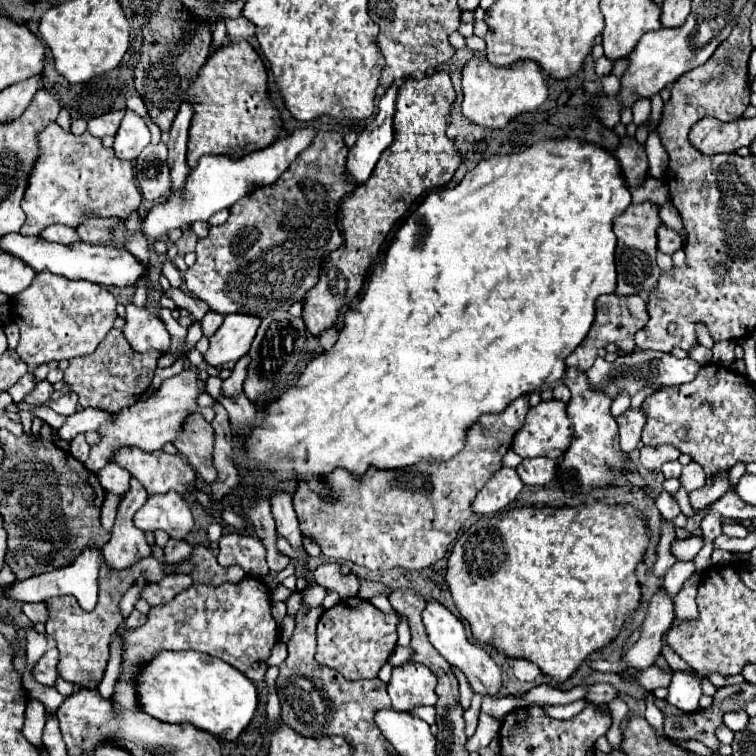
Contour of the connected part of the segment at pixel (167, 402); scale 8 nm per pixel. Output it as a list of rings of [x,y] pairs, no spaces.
[[[184,370],[182,374],[162,382],[162,386],[158,388],[156,394],[152,394],[148,398],[140,398],[134,406],[122,408],[120,412],[112,414],[110,422],[100,424],[98,433],[102,439],[96,446],[90,448],[90,456],[84,466],[90,472],[98,472],[104,464],[108,464],[112,460],[115,450],[126,448],[126,446],[140,448],[144,452],[160,450],[166,442],[174,440],[174,434],[178,434],[178,430],[182,430],[182,422],[190,414],[190,410],[198,408],[198,404],[196,404],[198,394],[200,394],[198,376],[194,370]]]

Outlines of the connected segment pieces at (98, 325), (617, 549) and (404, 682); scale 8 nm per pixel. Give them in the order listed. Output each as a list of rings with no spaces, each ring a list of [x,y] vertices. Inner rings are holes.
[[[42,270],[30,288],[12,298],[12,320],[20,328],[16,352],[32,370],[44,362],[92,354],[116,320],[116,298],[94,282],[68,280]]]
[[[626,504],[510,508],[496,516],[478,518],[458,538],[448,558],[446,582],[458,612],[468,620],[472,636],[480,644],[502,648],[508,658],[530,660],[544,674],[564,682],[588,654],[610,644],[626,616],[640,606],[640,586],[634,570],[644,560],[648,540],[642,512]]]
[[[406,662],[392,670],[388,696],[396,710],[412,710],[418,706],[434,706],[438,702],[434,688],[436,678],[426,666]]]

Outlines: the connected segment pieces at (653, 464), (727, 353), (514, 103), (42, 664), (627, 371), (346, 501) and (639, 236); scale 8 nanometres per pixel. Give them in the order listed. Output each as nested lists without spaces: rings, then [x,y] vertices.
[[[660,444],[660,446],[642,446],[640,448],[640,464],[650,470],[650,472],[656,472],[660,470],[660,466],[664,462],[670,462],[670,460],[678,460],[680,456],[680,450],[676,446],[670,446],[670,444]]]
[[[732,340],[714,344],[714,348],[712,348],[714,358],[712,358],[712,362],[720,364],[720,366],[730,366],[734,362],[734,346],[736,346],[736,342],[732,342]]]
[[[472,58],[462,70],[462,114],[486,128],[504,128],[516,114],[532,112],[548,98],[546,78],[534,60],[520,60],[508,68],[496,68],[488,60]]]
[[[50,646],[48,652],[40,658],[40,662],[32,670],[34,680],[40,682],[40,684],[46,684],[46,686],[54,686],[56,678],[58,678],[56,664],[58,664],[58,648]]]
[[[636,350],[634,354],[628,356],[620,356],[616,362],[606,362],[604,358],[596,358],[594,366],[586,372],[590,378],[590,384],[598,390],[604,390],[610,398],[614,398],[618,392],[628,392],[628,394],[636,394],[638,390],[642,390],[644,386],[652,386],[652,384],[662,384],[662,386],[674,386],[674,384],[686,384],[690,382],[700,370],[700,364],[692,358],[684,358],[678,360],[672,354],[666,352],[652,352],[652,350]]]
[[[522,396],[508,406],[506,414],[482,418],[478,426],[470,428],[464,450],[446,462],[414,464],[398,470],[368,470],[362,480],[352,478],[346,470],[334,470],[334,474],[326,478],[326,484],[338,496],[334,504],[322,502],[310,488],[306,488],[306,482],[298,482],[294,510],[298,514],[302,536],[314,540],[326,558],[336,562],[354,562],[368,570],[390,570],[396,566],[406,570],[422,570],[432,566],[446,556],[450,544],[458,536],[458,530],[472,516],[472,502],[476,494],[502,468],[502,456],[510,450],[514,434],[524,426],[528,408],[528,398]]]
[[[652,202],[632,204],[624,214],[614,220],[614,234],[618,238],[616,246],[616,272],[618,272],[618,296],[630,296],[648,292],[656,286],[660,268],[656,264],[656,230],[662,224],[658,216],[658,206]]]

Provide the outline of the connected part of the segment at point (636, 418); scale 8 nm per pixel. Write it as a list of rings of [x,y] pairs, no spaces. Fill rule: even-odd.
[[[628,408],[624,414],[616,418],[620,428],[620,448],[622,452],[630,454],[640,444],[640,434],[646,424],[646,410],[640,408]]]

